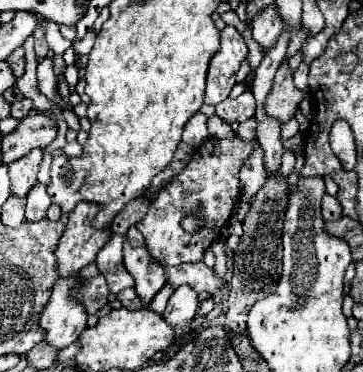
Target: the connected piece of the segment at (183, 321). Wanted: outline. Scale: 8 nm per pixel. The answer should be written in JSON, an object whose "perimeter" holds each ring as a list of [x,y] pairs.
{"perimeter":[[[179,287],[173,291],[173,295],[169,297],[167,309],[163,313],[163,319],[173,327],[187,327],[199,309],[199,299],[197,293],[191,287]]]}

